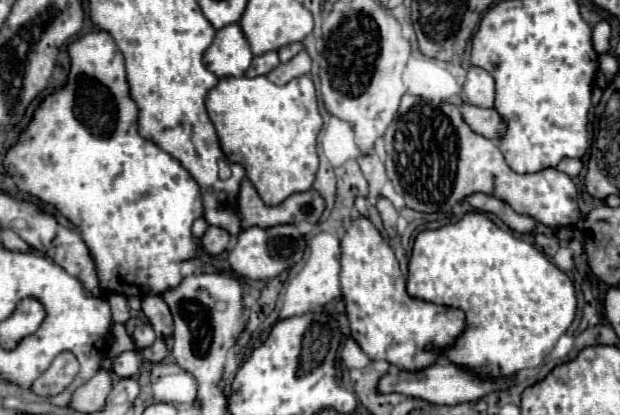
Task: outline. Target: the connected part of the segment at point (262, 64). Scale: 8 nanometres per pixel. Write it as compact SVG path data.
M268 52L268 54L262 54L262 56L254 56L246 76L260 76L260 74L268 74L272 68L276 68L280 64L278 60L278 54L276 52Z

